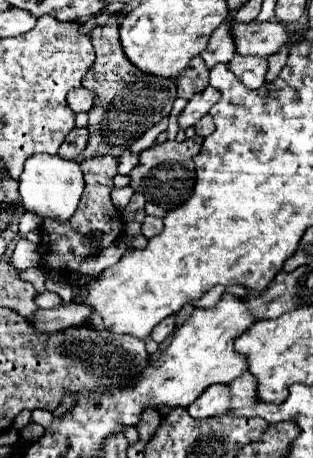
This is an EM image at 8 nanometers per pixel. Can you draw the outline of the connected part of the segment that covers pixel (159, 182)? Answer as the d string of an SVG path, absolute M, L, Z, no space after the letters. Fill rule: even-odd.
M194 136L184 142L168 140L164 144L154 144L140 152L140 162L130 172L130 188L138 194L144 194L148 202L160 204L164 210L174 210L176 206L182 206L196 186L196 166L194 156L200 152L202 138Z

